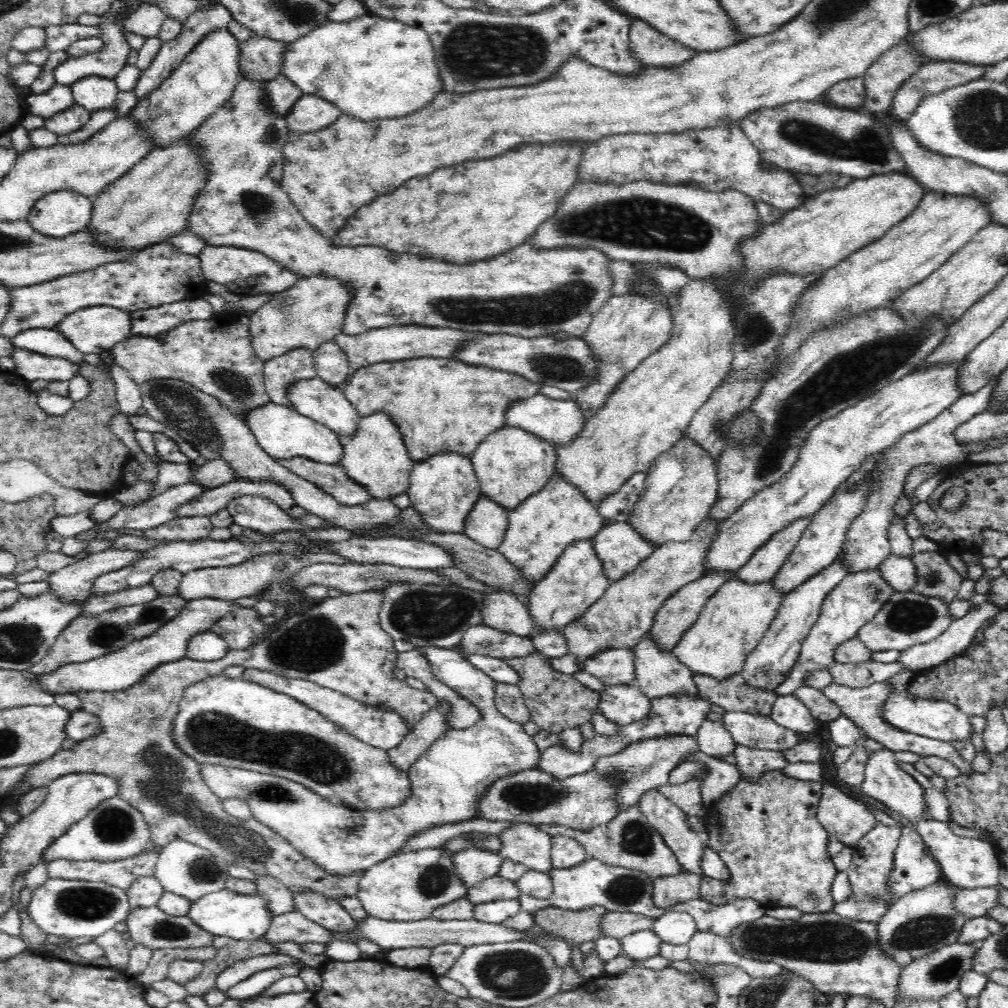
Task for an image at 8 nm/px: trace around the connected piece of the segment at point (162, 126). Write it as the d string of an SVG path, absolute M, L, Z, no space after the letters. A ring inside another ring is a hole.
M228 27L206 34L182 59L180 66L144 100L138 100L132 112L126 115L140 121L155 147L168 146L182 137L189 137L232 98L240 79L240 44Z

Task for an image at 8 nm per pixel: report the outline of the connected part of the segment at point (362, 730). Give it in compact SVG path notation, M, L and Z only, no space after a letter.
M245 669L242 678L250 682L255 682L260 686L265 686L270 690L274 690L274 692L287 694L298 702L303 702L306 706L322 713L328 720L341 726L341 729L345 730L348 734L355 736L358 740L374 748L380 748L386 751L391 748L396 748L410 732L410 728L407 727L405 720L400 718L393 708L390 707L390 710L378 710L376 704L358 702L335 690L322 688L315 682L310 682L309 680L286 678L267 670L258 669Z

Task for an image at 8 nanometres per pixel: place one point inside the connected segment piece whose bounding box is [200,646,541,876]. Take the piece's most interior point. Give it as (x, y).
(447, 781)

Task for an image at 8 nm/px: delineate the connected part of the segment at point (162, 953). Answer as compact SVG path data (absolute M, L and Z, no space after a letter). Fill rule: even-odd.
M212 945L198 949L158 949L153 951L150 963L146 967L146 970L137 974L135 979L144 986L151 986L155 982L167 978L168 966L170 962L174 962L174 960L194 960L204 962L212 959L216 954L217 949Z

